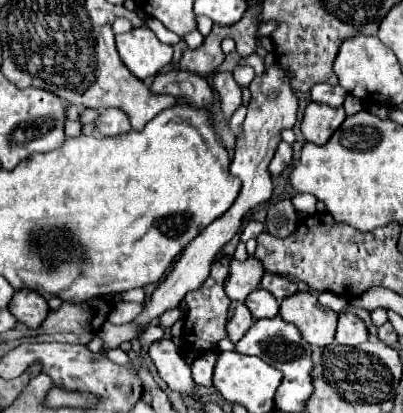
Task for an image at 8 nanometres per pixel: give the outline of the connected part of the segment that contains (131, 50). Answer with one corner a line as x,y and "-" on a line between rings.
145,26
117,34
115,40
123,64
143,82
151,82
151,78
171,62
173,48
163,44

